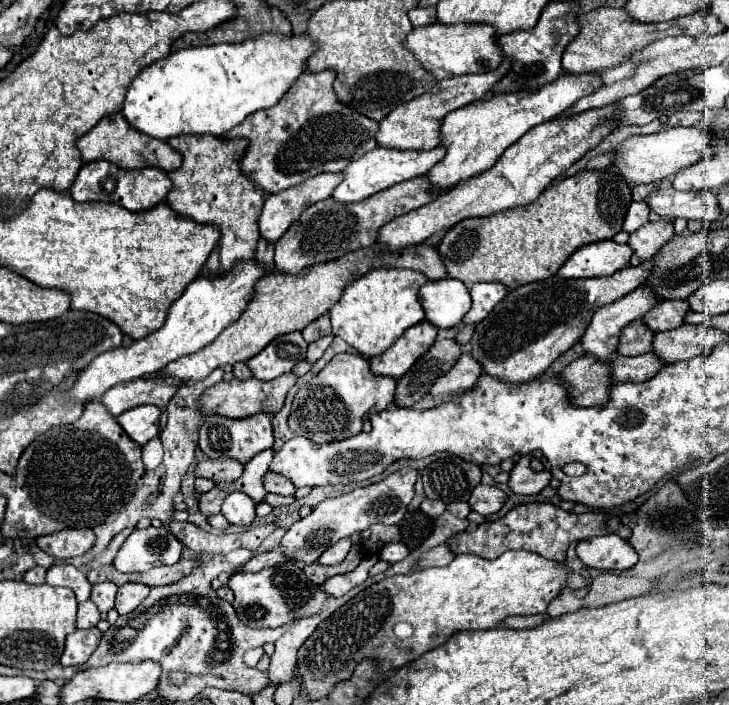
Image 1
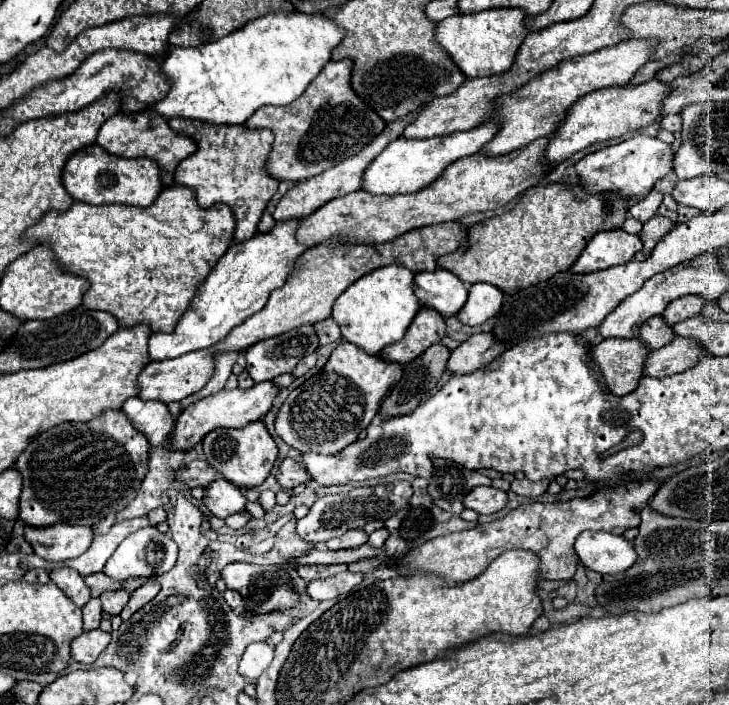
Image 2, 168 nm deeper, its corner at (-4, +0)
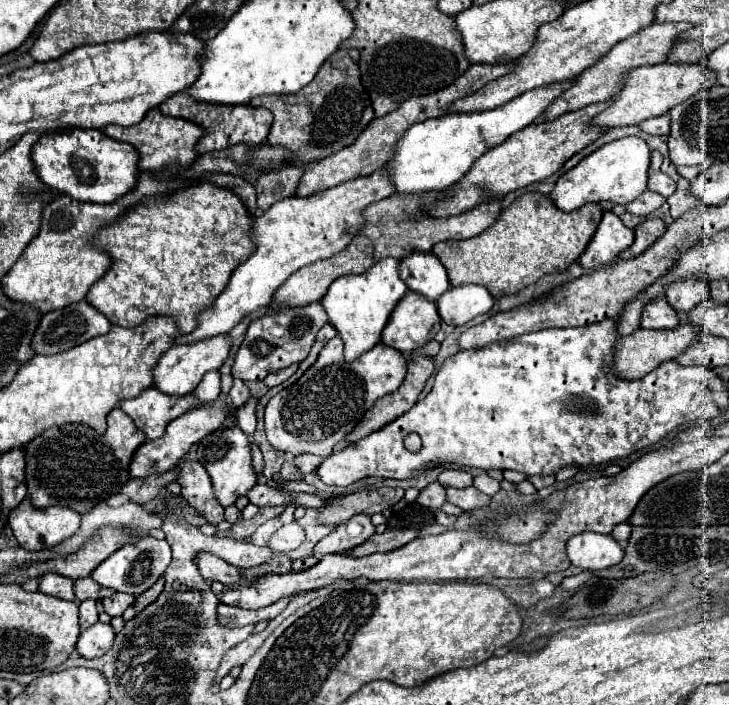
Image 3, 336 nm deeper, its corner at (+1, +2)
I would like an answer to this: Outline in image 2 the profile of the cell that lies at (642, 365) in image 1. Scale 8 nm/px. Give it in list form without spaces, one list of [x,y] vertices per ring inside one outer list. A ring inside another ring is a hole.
[[[674,338],[670,344],[662,346],[660,350],[652,350],[644,360],[644,376],[670,376],[676,372],[684,372],[692,368],[700,358],[708,356],[698,342],[688,338]]]

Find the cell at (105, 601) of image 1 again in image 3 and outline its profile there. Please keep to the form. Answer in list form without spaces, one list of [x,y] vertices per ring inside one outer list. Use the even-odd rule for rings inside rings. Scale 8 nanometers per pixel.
[[[113,594],[111,598],[103,598],[103,606],[105,606],[105,612],[109,616],[123,616],[125,608],[131,606],[135,602],[135,596],[131,594]]]

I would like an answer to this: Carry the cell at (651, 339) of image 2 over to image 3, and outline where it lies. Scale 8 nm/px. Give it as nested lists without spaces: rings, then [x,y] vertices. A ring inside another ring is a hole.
[[[657,296],[649,304],[645,304],[641,314],[641,328],[661,330],[661,328],[675,328],[679,324],[677,312],[669,306],[665,296]]]

